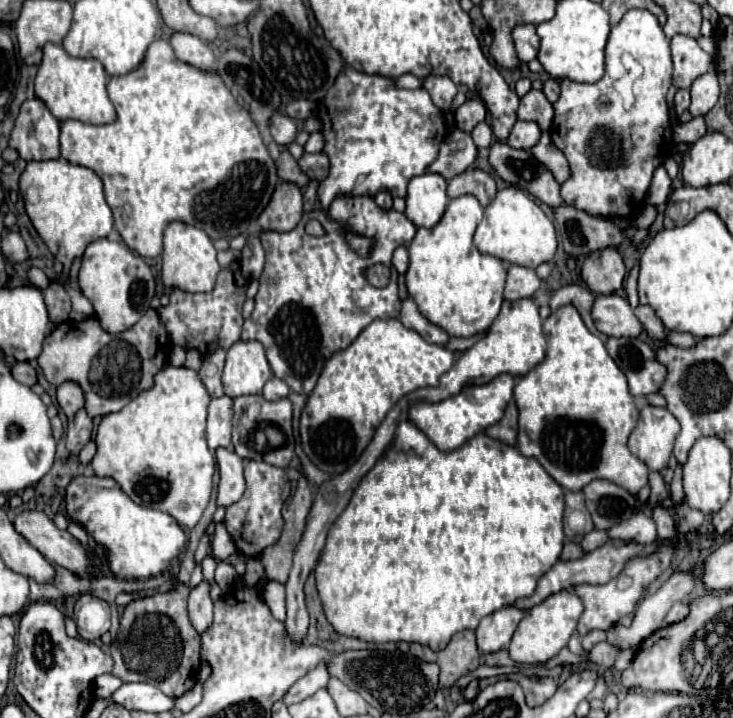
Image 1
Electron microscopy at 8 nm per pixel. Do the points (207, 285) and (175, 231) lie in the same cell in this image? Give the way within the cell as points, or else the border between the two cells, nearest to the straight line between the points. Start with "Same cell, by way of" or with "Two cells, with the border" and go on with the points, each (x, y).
Same cell, by way of (200, 255)

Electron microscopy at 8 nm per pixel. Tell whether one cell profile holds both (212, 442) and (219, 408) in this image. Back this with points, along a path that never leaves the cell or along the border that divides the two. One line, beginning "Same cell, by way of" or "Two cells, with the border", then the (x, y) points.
Same cell, by way of (214, 424)

